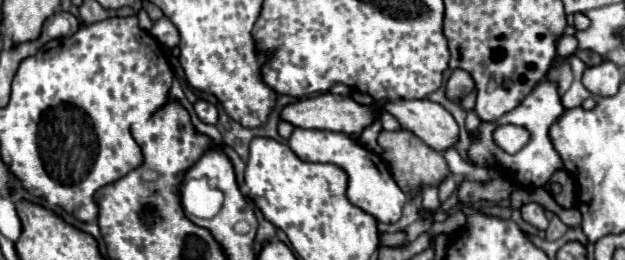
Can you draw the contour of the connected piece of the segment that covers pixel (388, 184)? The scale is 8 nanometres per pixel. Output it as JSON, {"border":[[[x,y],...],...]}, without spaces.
{"border":[[[300,127],[294,129],[294,133],[288,139],[288,145],[302,161],[332,163],[342,167],[348,173],[346,195],[352,201],[352,205],[370,213],[380,223],[398,223],[398,219],[402,217],[402,207],[406,203],[406,193],[396,185],[394,177],[388,171],[388,165],[380,155],[368,151],[364,145],[360,145],[346,133],[300,129]]]}

